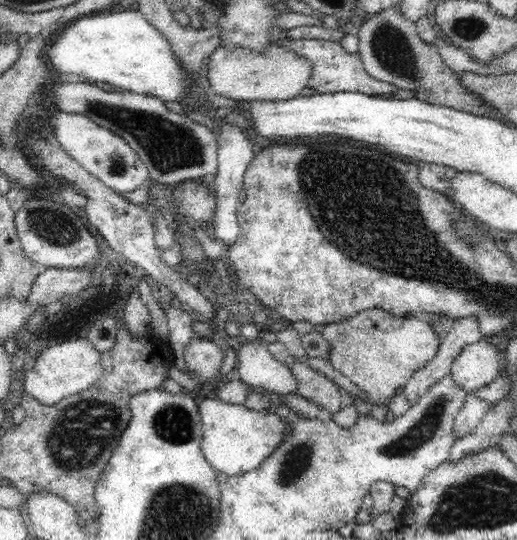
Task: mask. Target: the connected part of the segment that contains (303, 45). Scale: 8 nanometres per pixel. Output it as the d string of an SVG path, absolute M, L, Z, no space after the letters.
M286 36L281 40L274 40L277 45L295 53L310 63L310 76L307 87L313 89L319 94L335 94L341 92L353 92L368 95L369 97L378 97L381 94L391 94L398 89L391 84L380 82L369 75L359 53L349 53L341 47L339 41L329 41L321 39L293 39Z

